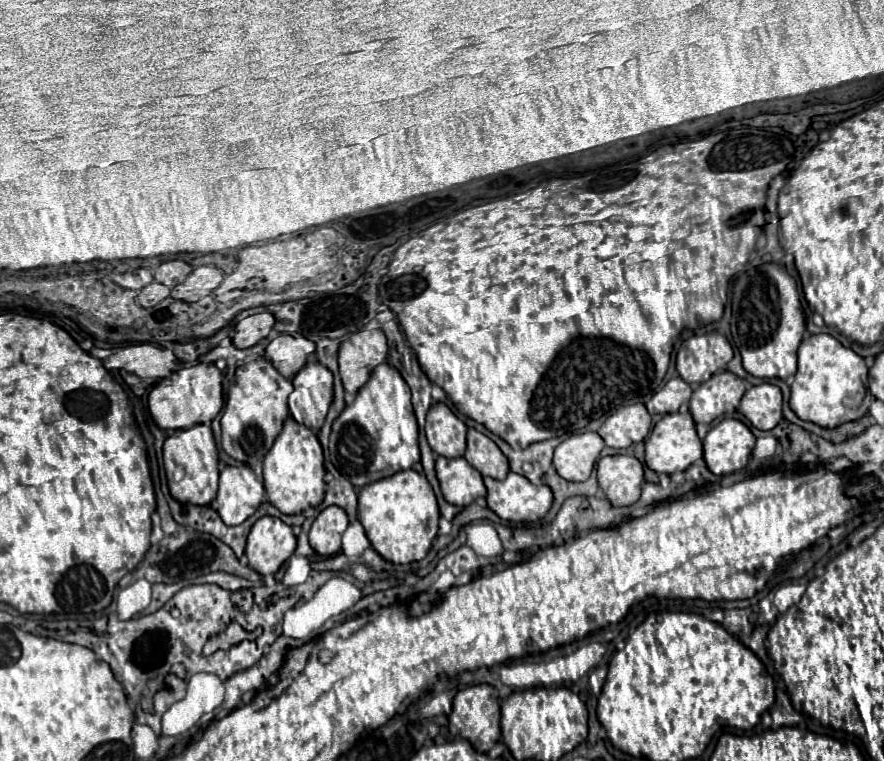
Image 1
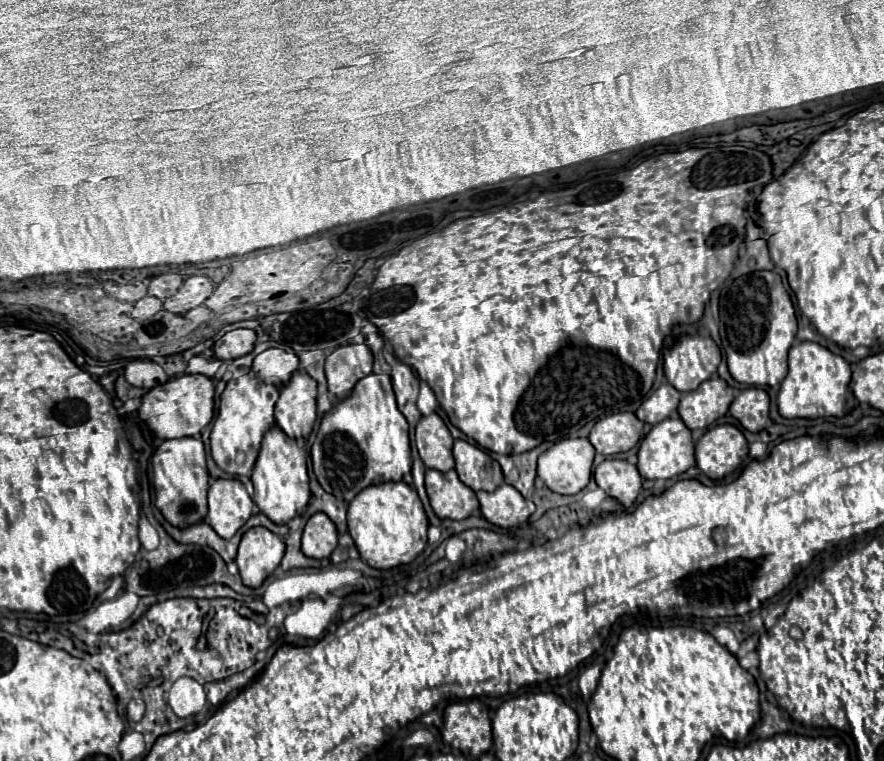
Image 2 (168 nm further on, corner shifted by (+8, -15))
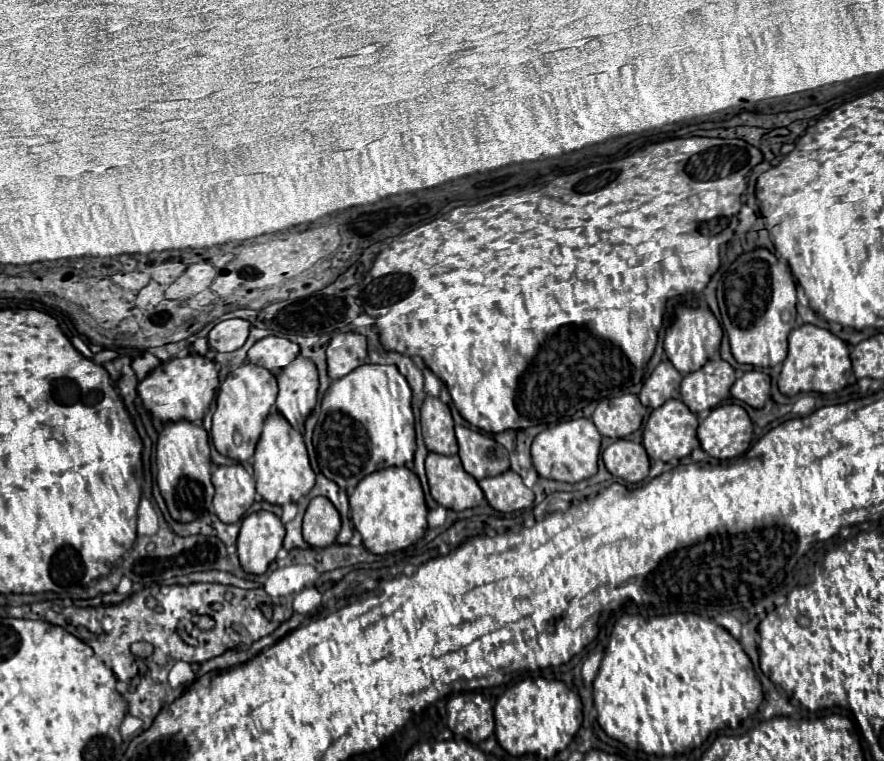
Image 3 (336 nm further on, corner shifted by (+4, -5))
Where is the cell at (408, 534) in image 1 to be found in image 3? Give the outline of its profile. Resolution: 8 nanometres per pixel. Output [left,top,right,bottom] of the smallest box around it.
[349,466,427,554]

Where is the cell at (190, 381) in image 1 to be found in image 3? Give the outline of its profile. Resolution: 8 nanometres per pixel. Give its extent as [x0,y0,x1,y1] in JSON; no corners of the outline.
[137,356,219,422]

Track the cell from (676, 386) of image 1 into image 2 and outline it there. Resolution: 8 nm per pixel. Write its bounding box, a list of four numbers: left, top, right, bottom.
[637,384,681,424]

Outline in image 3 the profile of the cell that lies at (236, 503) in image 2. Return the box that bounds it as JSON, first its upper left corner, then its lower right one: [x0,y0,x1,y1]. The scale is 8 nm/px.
[213,464,255,524]

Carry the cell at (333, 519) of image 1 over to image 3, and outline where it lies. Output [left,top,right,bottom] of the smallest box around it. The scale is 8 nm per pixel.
[303,496,341,548]

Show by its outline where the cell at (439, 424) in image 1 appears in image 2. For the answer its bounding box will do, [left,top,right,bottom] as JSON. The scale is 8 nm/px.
[417,414,455,472]

